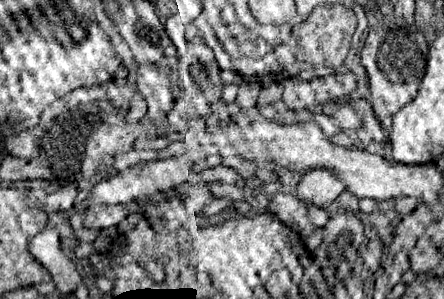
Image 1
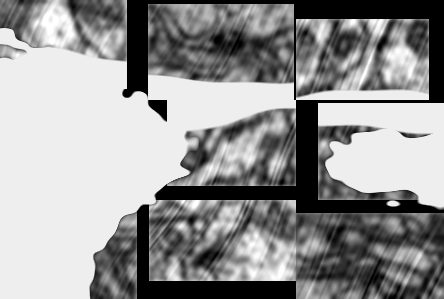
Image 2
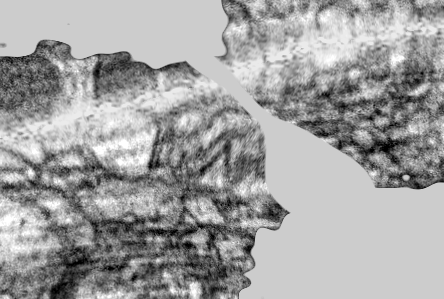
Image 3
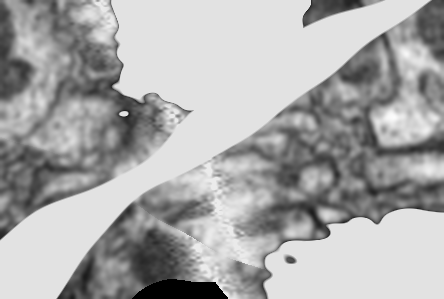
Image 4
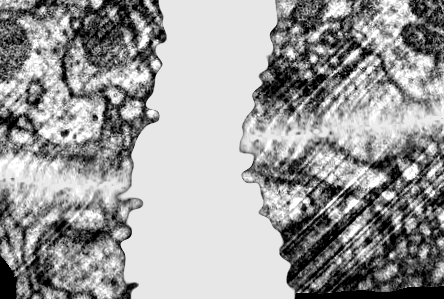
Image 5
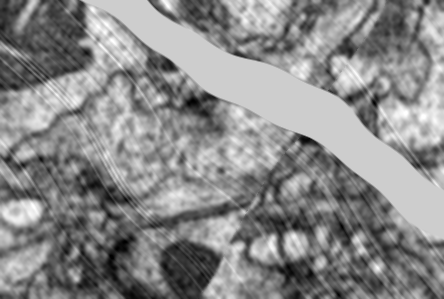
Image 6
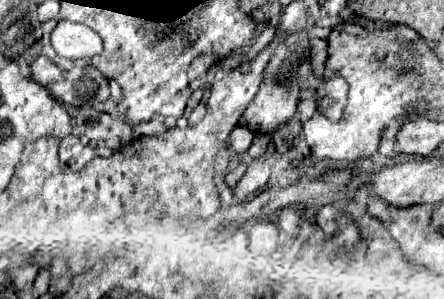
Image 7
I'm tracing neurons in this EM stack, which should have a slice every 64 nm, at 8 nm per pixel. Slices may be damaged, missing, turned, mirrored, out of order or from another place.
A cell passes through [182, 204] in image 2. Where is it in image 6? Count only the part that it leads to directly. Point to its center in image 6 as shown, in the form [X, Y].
[298, 184]

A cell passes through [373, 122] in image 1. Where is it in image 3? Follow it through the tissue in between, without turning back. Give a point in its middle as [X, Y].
[190, 121]

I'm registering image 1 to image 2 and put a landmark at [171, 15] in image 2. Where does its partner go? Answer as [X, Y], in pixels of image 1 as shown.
[345, 37]

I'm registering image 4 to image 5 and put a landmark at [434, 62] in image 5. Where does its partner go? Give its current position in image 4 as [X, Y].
[6, 106]

